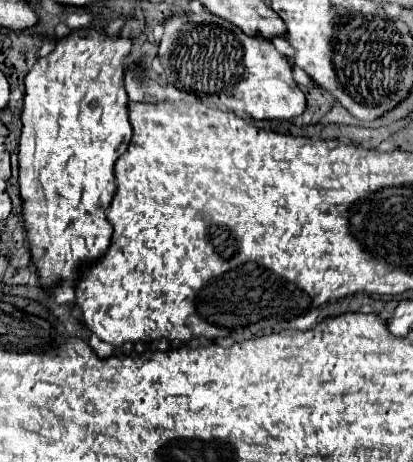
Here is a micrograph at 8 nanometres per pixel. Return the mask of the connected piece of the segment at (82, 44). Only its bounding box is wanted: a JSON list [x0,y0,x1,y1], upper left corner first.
[20,27,132,289]

